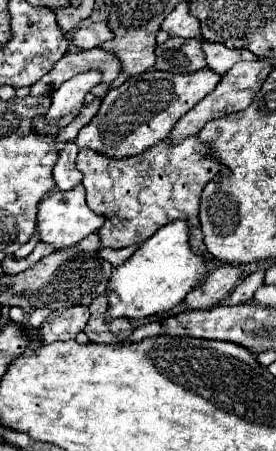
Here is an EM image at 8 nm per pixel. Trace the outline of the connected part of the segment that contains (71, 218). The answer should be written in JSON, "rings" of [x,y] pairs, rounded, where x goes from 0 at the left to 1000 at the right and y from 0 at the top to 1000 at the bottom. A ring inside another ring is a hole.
{"rings":[[[283,408],[268,421],[246,426],[217,426],[217,421],[188,421],[181,430],[167,430],[145,452],[138,452],[138,475],[130,475],[130,510],[145,523],[145,537],[188,545],[196,554],[217,550],[246,550],[283,541],[290,532],[304,532],[319,519],[348,514],[362,501],[377,497],[377,483],[341,475],[304,439],[304,412]]]}

